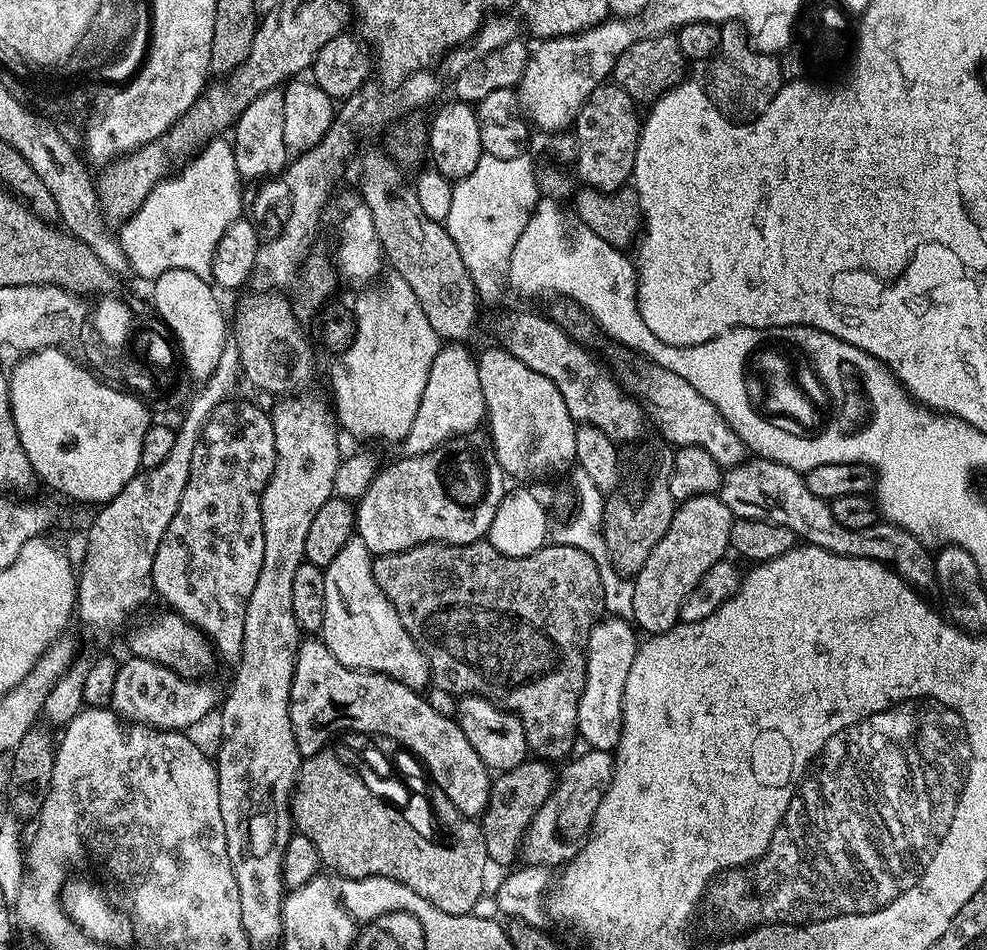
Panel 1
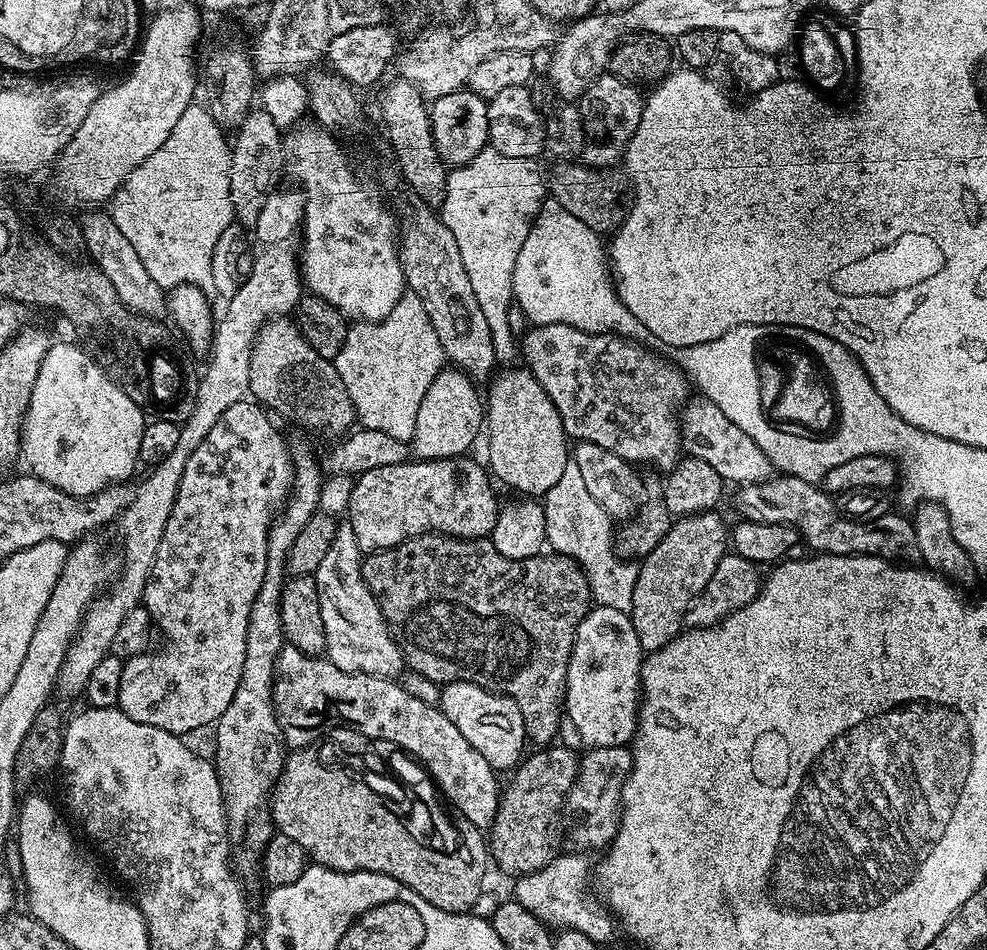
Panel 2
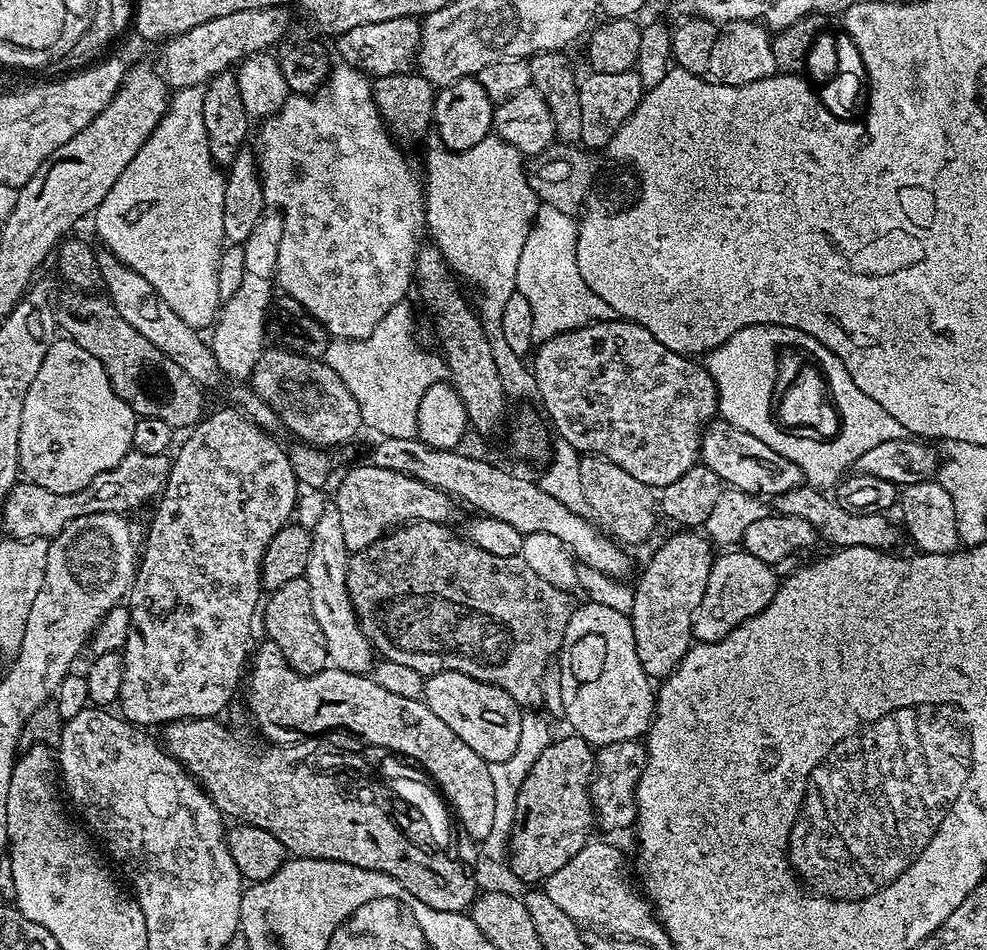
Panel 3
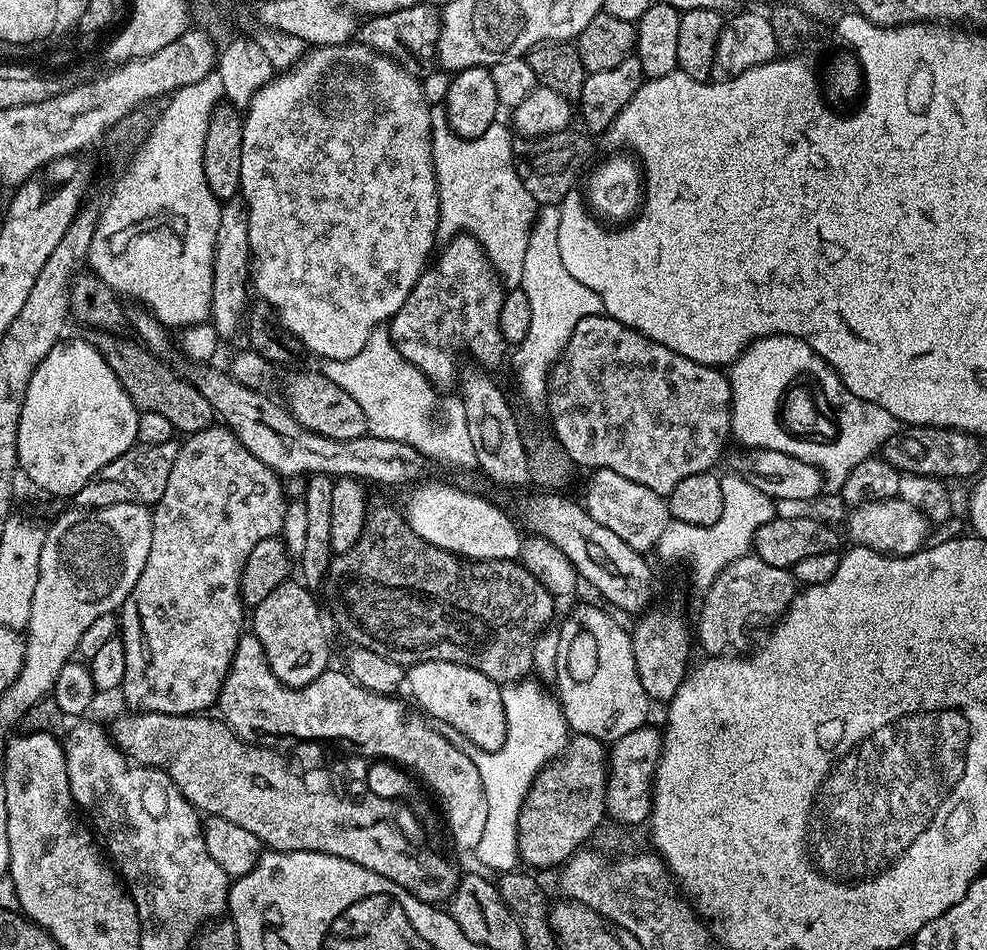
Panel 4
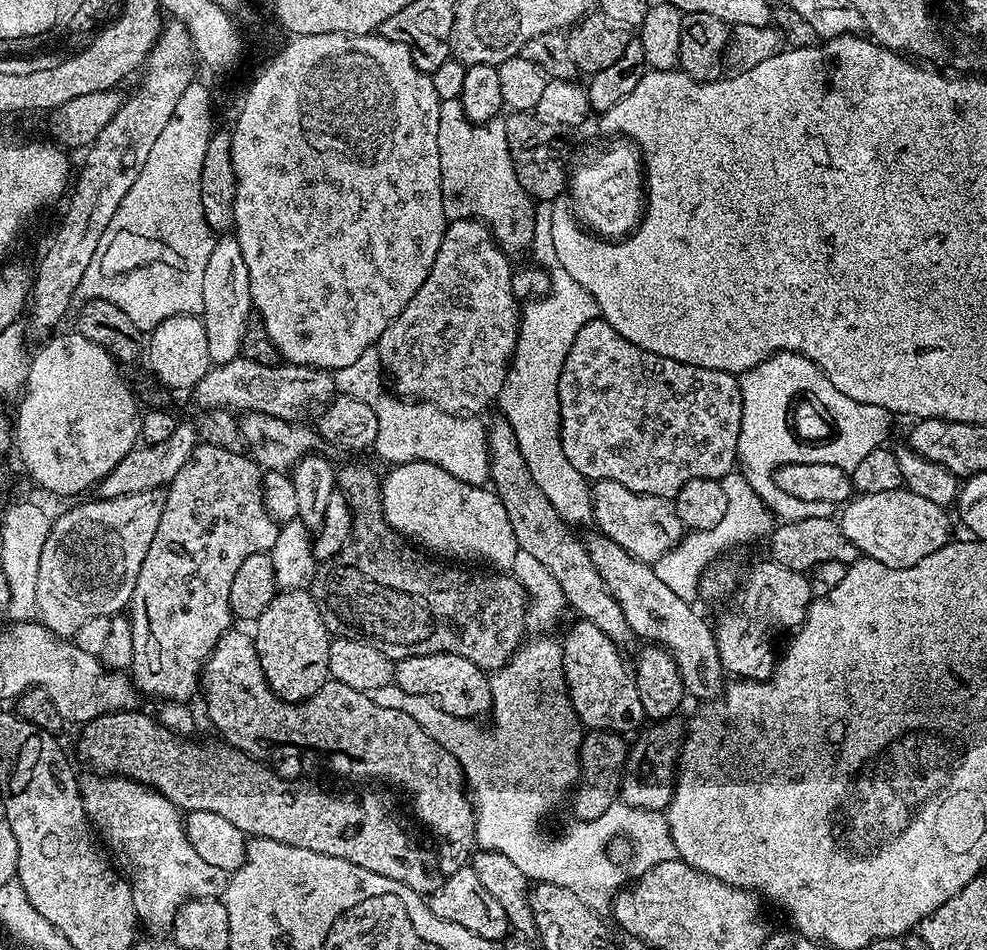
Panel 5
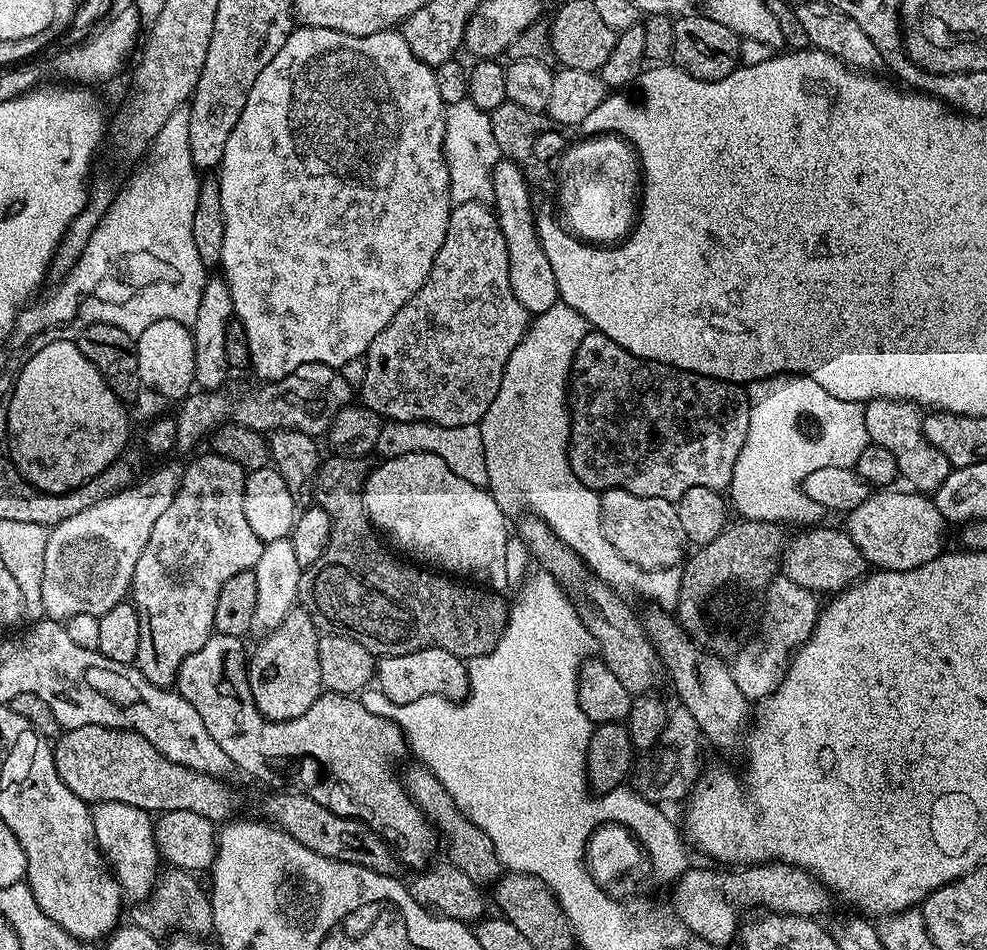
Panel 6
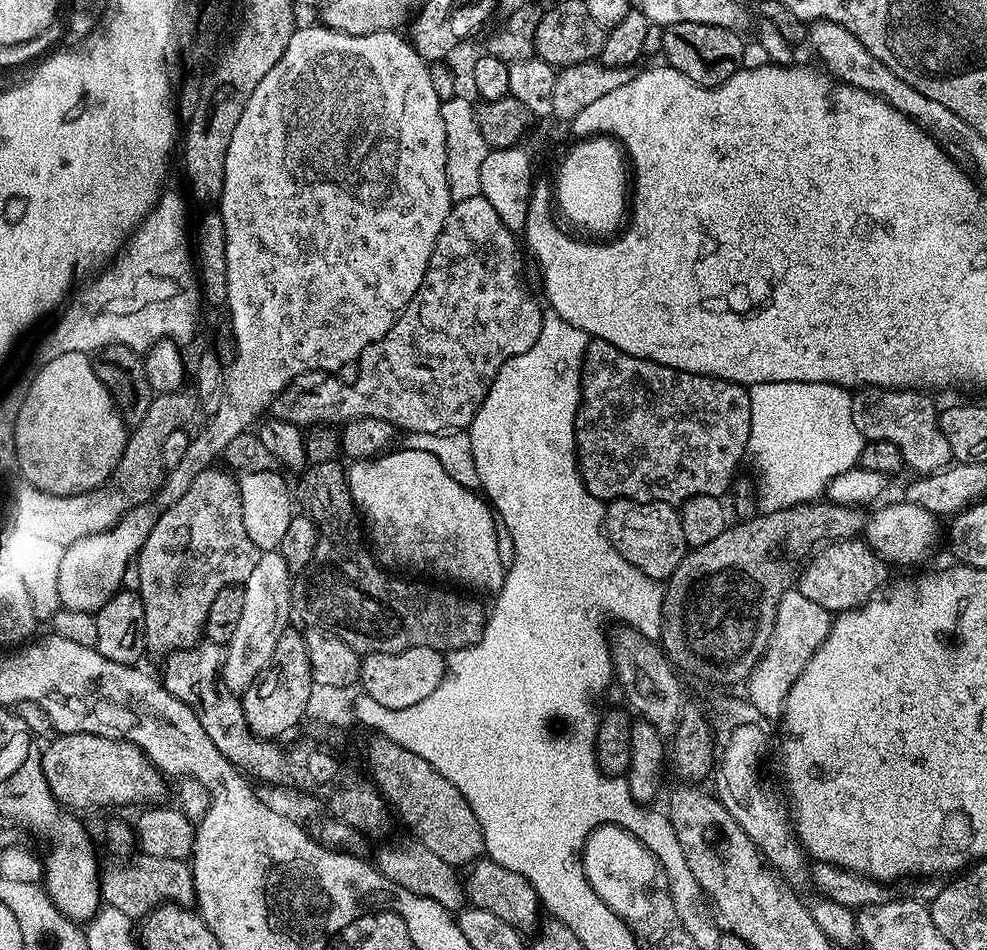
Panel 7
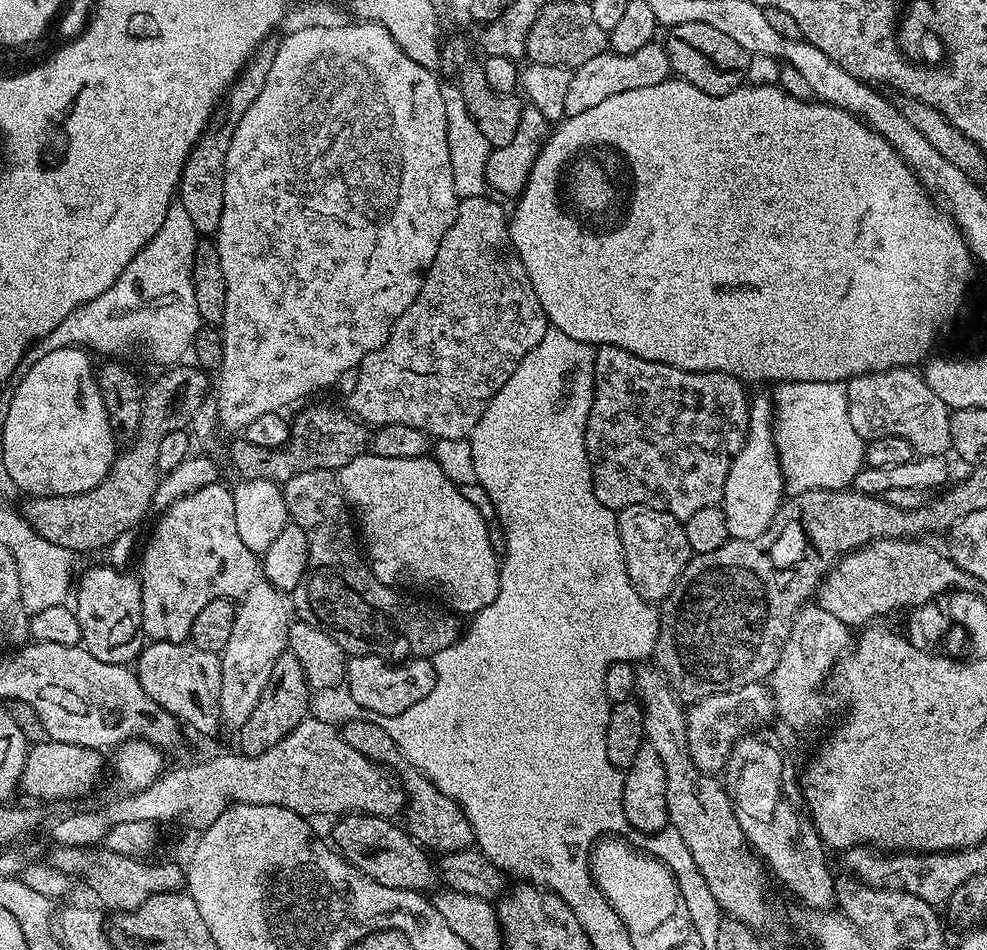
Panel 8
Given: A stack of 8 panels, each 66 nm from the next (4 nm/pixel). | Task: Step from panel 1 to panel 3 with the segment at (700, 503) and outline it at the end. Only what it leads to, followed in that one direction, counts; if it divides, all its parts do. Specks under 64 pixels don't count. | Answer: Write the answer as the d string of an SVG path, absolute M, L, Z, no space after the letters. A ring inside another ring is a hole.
M676 530L649 558L640 581L634 584L630 613L634 646L638 650L638 662L642 662L642 670L650 678L663 678L671 674L694 643L694 610L698 610L698 602L702 602L702 594L706 594L706 582L710 578L714 559L712 540L700 534L696 530Z

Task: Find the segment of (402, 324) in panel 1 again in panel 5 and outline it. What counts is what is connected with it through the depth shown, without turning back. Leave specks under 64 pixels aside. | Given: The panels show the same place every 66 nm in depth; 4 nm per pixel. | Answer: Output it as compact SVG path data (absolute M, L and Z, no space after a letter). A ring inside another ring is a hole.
M369 350L364 352L350 366L342 366L335 369L334 388L337 393L353 396L362 402L366 402L374 410L378 418L378 438L374 445L374 452L377 452L384 460L389 460L389 465L409 464L411 460L421 460L430 462L434 466L442 466L446 474L458 478L467 484L484 486L489 483L488 468L488 441L483 431L479 432L476 428L468 428L469 421L462 416L452 416L449 412L438 410L432 404L423 402L413 402L408 398L397 398L395 395L384 393L384 388L380 385L382 380L382 356L379 351Z

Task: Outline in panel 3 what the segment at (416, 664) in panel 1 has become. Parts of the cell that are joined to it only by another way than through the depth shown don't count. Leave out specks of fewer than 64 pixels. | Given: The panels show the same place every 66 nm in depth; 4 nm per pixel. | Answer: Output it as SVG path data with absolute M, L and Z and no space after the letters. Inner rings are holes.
M328 506L316 525L310 529L312 533L312 549L308 555L308 562L304 567L303 579L308 580L310 586L311 605L313 613L321 627L323 637L326 638L326 650L333 668L341 668L347 672L367 673L374 664L374 649L372 643L364 637L360 629L360 620L356 616L356 605L352 603L348 593L348 562L350 553L346 542L342 542L342 521L338 519L338 510Z

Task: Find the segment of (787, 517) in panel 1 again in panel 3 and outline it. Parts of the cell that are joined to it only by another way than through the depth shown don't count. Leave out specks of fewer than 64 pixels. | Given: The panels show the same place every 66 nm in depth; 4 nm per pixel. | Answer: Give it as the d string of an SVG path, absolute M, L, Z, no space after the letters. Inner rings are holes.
M801 486L794 490L786 490L786 494L775 497L775 511L782 516L806 518L810 526L814 526L817 537L821 541L832 544L833 549L849 548L850 546L866 546L881 550L896 550L902 538L902 528L899 523L887 520L887 515L879 512L851 512L841 504L837 504L831 495L825 494L819 488Z

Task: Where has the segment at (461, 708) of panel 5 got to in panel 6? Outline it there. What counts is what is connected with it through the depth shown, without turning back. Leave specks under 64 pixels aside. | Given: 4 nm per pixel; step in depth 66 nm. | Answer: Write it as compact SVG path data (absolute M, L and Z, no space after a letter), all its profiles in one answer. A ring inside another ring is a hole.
M441 648L414 650L410 654L379 657L375 683L378 691L386 694L395 704L418 702L423 696L444 696L457 702L468 695L468 665L461 657Z

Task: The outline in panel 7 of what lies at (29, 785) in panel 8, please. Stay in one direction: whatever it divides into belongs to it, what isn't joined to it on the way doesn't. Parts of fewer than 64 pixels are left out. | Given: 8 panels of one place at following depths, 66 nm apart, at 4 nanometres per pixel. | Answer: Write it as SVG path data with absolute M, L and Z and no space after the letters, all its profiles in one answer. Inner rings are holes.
M66 732L53 735L45 744L48 745L44 753L39 753L38 759L48 789L61 805L73 804L76 808L112 808L115 804L156 806L168 792L169 781L164 773L139 746L129 740Z

